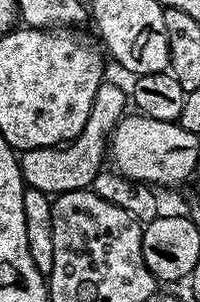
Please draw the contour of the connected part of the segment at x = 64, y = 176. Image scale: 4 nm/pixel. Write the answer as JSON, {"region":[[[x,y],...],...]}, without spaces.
{"region":[[[111,80],[102,81],[96,91],[95,101],[92,103],[87,123],[76,139],[62,146],[36,148],[20,155],[18,164],[21,168],[22,180],[28,187],[50,196],[92,187],[95,176],[105,166],[112,132],[126,113],[128,104],[129,94],[126,89],[124,91]]]}

